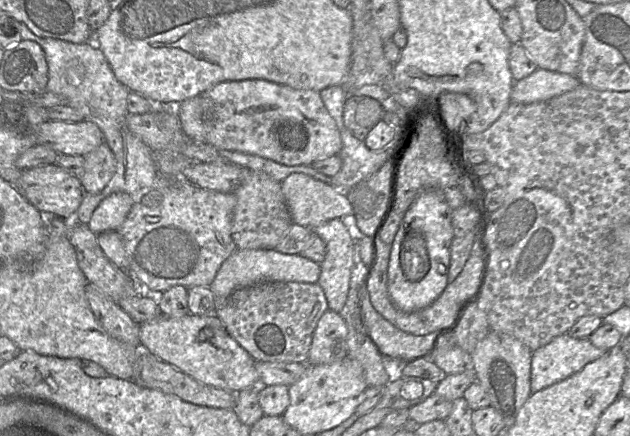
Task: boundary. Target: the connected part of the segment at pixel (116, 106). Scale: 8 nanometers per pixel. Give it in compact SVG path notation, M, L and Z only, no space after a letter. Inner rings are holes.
M22 22L20 32L23 40L36 42L46 55L46 90L65 98L68 106L77 109L83 115L84 121L95 123L115 157L116 169L112 178L100 193L84 193L74 219L88 226L94 210L103 199L115 192L128 193L133 199L133 205L125 221L117 229L129 258L128 273L144 288L162 293L174 286L184 286L188 290L195 286L210 287L222 263L237 250L231 235L232 217L236 206L234 193L204 189L184 179L170 179L160 172L154 160L154 150L127 128L127 98L130 90L116 78L104 53L94 41L75 44L60 39L38 37Z

